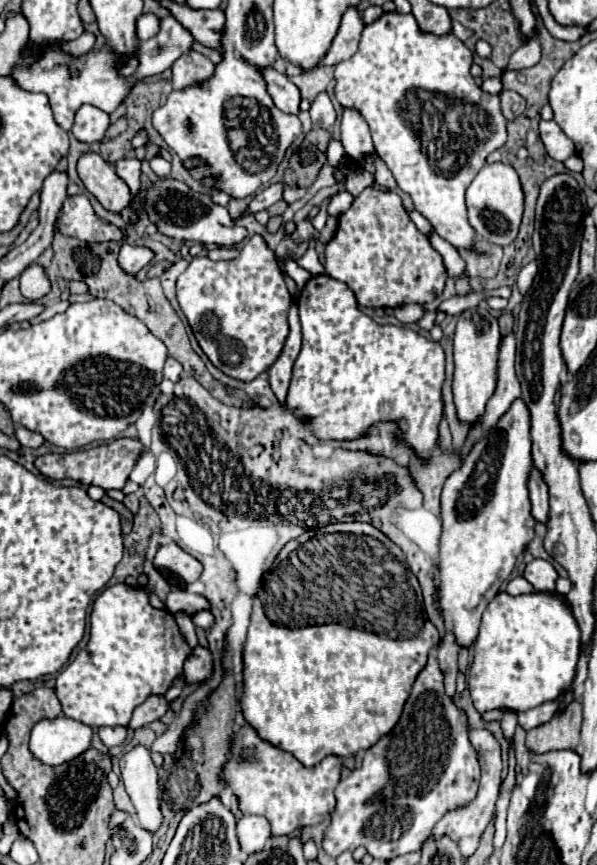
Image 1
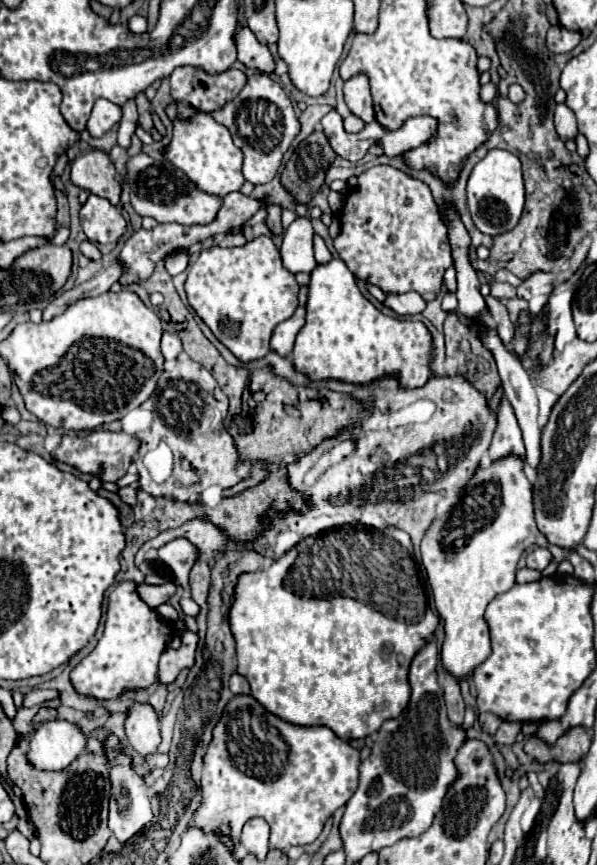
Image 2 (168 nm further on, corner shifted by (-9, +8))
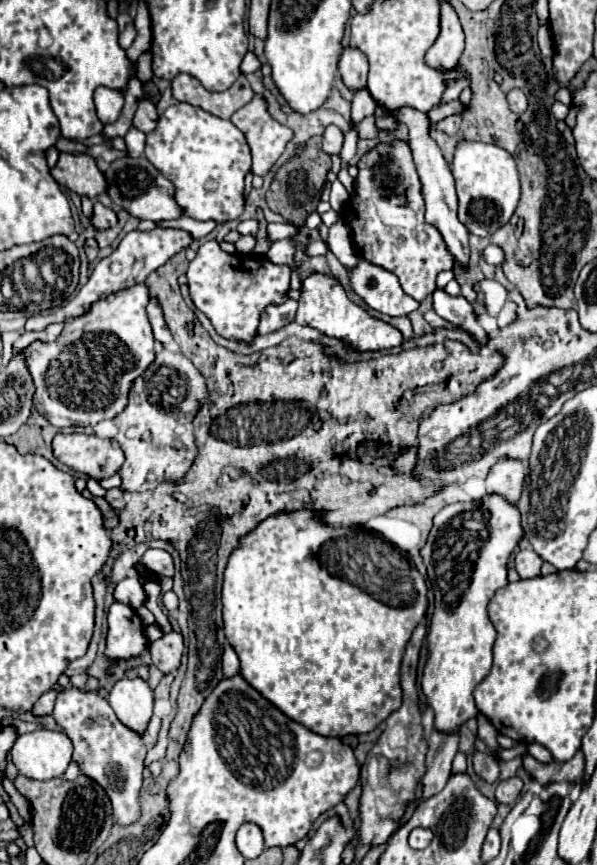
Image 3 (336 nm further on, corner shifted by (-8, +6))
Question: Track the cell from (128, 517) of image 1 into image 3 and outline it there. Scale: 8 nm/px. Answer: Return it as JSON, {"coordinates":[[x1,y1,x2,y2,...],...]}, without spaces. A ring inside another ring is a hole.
{"coordinates":[[84,490,82,492,86,498,92,498,98,506,100,506,100,510,102,510,102,514,104,514,104,526,108,528,108,530,112,530,112,528,116,528,118,526,118,512,104,500,104,498,98,498,98,496,92,496,88,490]]}

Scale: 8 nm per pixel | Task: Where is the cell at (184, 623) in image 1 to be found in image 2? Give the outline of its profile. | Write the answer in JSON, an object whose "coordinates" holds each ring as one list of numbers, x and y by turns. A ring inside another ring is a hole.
{"coordinates":[[177,538,177,540,159,548,159,560,171,568,175,580,185,590,189,590,187,576,189,576,189,570,193,566,193,562,195,562,195,556,197,556,195,546,185,538]]}

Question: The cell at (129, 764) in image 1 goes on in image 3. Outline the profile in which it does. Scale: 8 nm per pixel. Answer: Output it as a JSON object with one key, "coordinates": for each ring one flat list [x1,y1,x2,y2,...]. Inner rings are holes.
{"coordinates":[[126,678,114,684,108,696,108,704,124,726,128,726,138,736,144,736,152,718,152,694,154,692,140,678]]}

